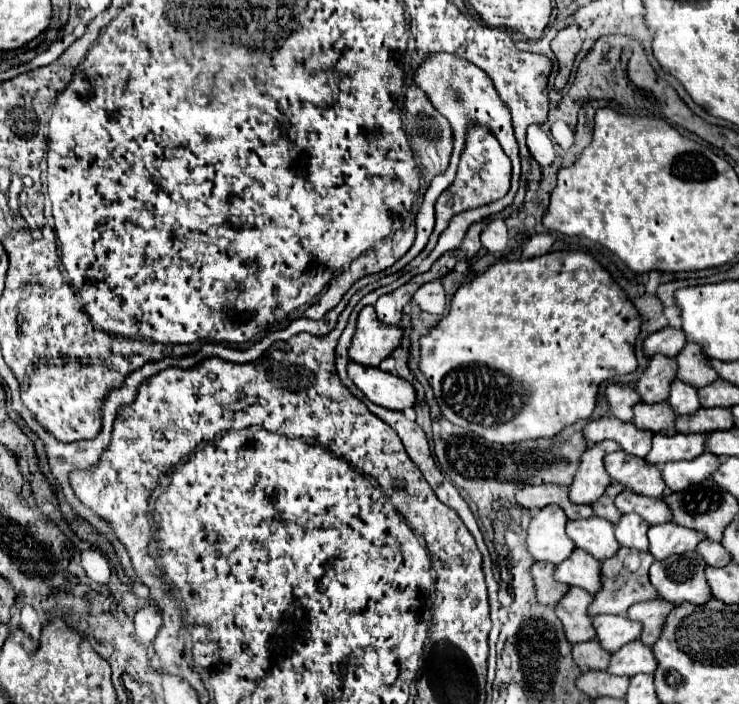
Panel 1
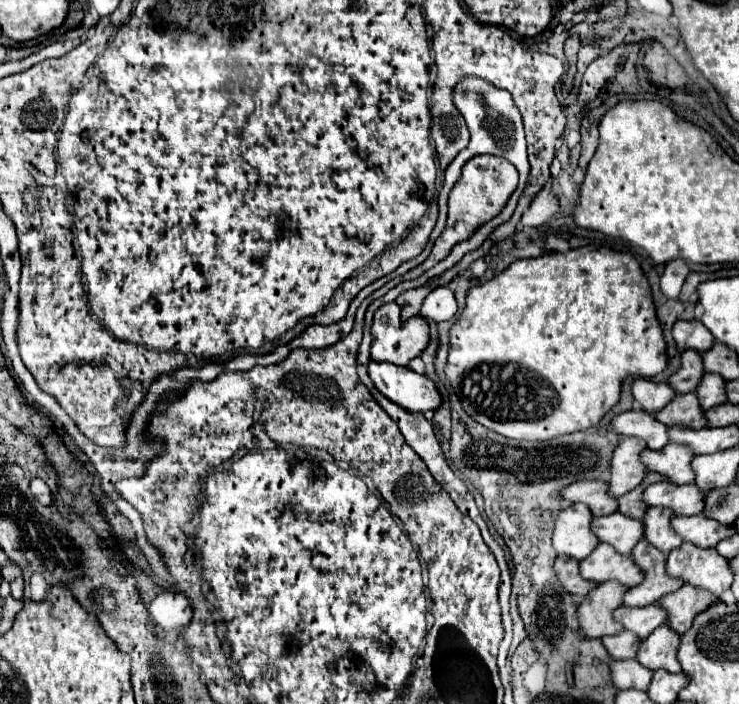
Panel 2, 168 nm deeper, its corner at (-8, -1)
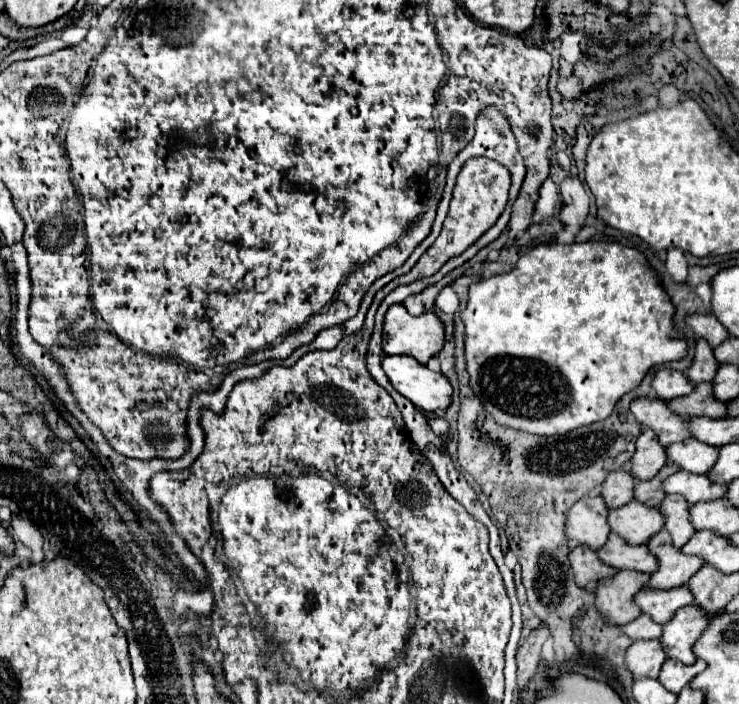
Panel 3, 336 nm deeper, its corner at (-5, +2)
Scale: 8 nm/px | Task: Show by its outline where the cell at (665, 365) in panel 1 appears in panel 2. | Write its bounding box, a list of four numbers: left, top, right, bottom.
[669,349,705,393]

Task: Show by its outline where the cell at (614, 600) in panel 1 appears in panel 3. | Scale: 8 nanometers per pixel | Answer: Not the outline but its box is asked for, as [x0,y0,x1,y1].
[646,528,704,590]

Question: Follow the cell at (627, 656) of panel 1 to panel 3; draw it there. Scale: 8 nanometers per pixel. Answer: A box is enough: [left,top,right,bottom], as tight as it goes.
[660,604,710,666]

